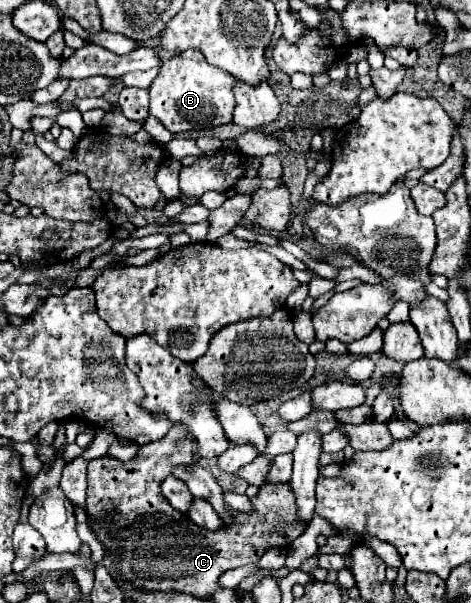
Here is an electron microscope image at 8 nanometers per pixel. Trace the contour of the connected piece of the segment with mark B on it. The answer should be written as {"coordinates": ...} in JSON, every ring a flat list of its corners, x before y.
{"coordinates":[[183,51,161,65,159,75,149,87,151,115,157,117,165,125,165,129,175,135,183,131,201,131,227,125,231,123,233,109,237,105,231,91,233,85,235,79,231,77,231,73,207,65,199,51]]}

